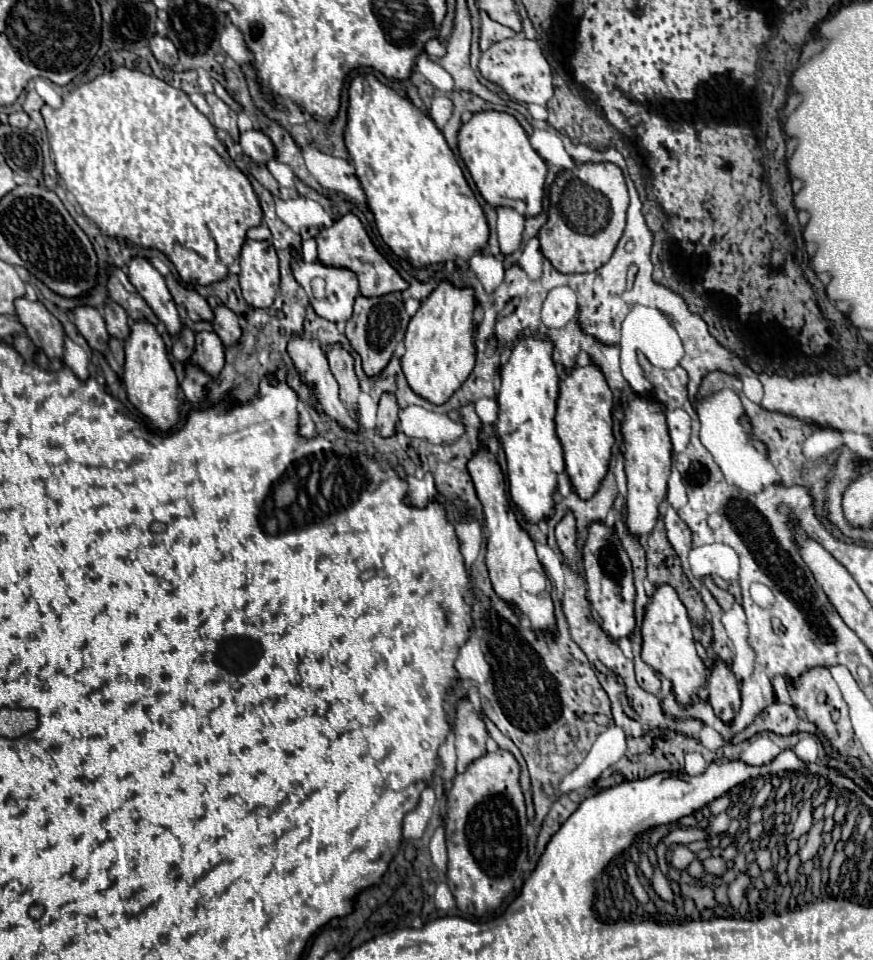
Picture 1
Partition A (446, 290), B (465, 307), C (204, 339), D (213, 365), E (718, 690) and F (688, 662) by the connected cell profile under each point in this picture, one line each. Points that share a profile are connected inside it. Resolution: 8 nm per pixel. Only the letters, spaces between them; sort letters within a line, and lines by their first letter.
A B
C D
E
F

